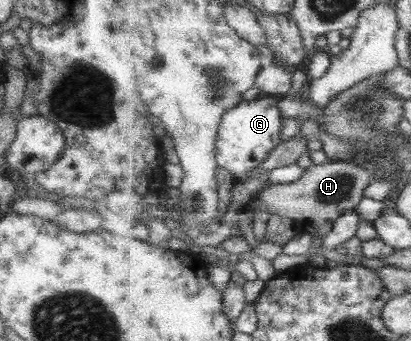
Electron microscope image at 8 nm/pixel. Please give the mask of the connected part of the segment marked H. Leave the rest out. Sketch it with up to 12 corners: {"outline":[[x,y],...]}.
{"outline":[[340,160],[257,196],[297,233],[333,232],[376,171]]}

